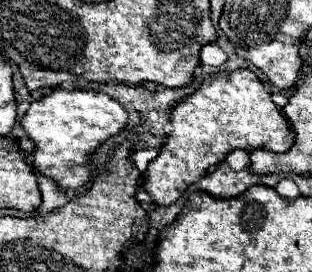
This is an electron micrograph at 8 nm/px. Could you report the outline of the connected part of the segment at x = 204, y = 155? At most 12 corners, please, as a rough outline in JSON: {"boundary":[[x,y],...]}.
{"boundary":[[250,70],[204,78],[148,164],[160,206],[232,150],[296,138]]}

